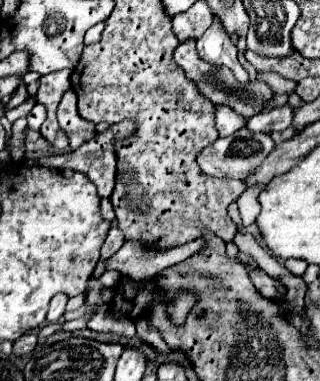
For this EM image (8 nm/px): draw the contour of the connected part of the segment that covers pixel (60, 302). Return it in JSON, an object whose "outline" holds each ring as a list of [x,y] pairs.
{"outline":[[[64,293],[54,295],[54,297],[52,297],[52,301],[50,301],[50,309],[48,309],[46,323],[54,323],[54,321],[58,321],[58,319],[62,317],[62,313],[64,313],[66,303],[68,303],[68,295],[64,295]]]}

